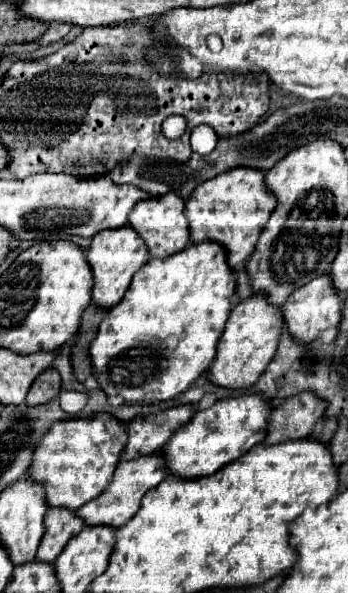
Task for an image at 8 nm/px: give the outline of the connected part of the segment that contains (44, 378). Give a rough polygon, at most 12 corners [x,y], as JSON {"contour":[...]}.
{"contour":[[48,367],[34,379],[26,405],[48,403],[62,391],[62,377]]}

